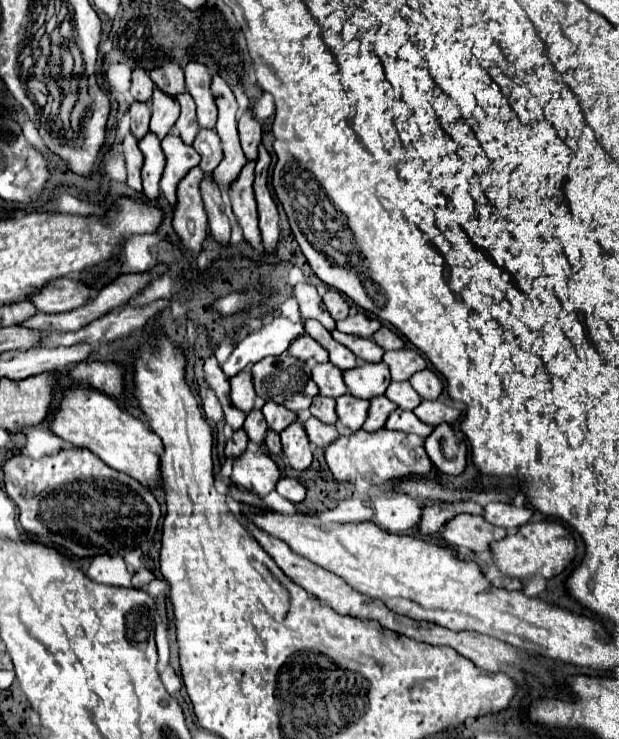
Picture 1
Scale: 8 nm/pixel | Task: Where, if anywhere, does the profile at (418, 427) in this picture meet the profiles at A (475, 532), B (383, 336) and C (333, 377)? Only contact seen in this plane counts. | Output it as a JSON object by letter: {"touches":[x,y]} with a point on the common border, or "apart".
{"A":"apart","B":"apart","C":"apart"}

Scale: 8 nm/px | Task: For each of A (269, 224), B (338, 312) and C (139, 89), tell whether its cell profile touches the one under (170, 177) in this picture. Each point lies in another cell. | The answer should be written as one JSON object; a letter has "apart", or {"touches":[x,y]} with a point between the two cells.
{"A":"apart","B":"apart","C":"apart"}

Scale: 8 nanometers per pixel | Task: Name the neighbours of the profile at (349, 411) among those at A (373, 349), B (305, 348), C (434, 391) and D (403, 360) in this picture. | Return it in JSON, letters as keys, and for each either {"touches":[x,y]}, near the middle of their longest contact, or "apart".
{"A":"apart","B":"apart","C":"apart","D":"apart"}

